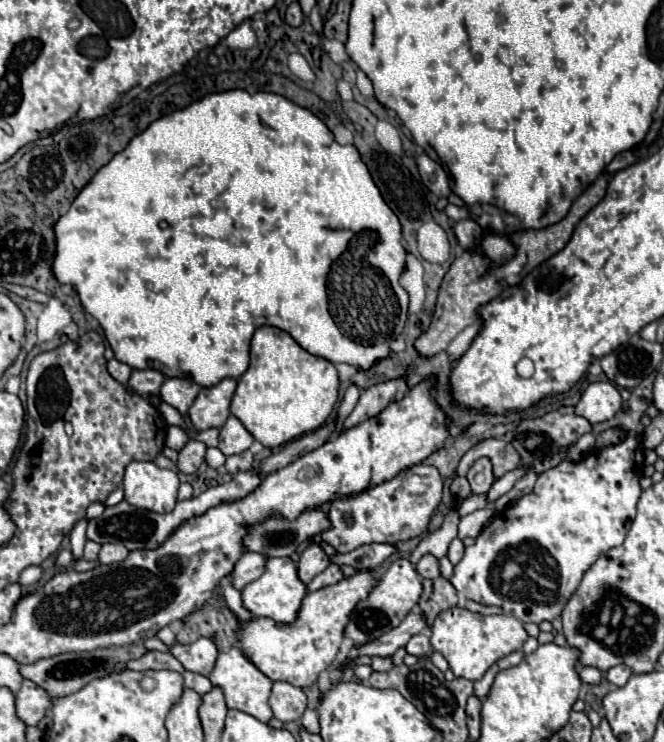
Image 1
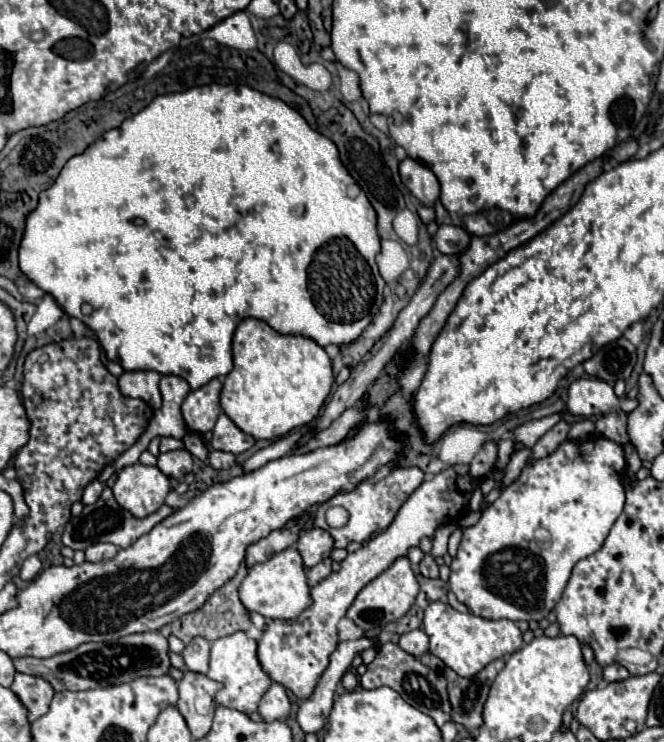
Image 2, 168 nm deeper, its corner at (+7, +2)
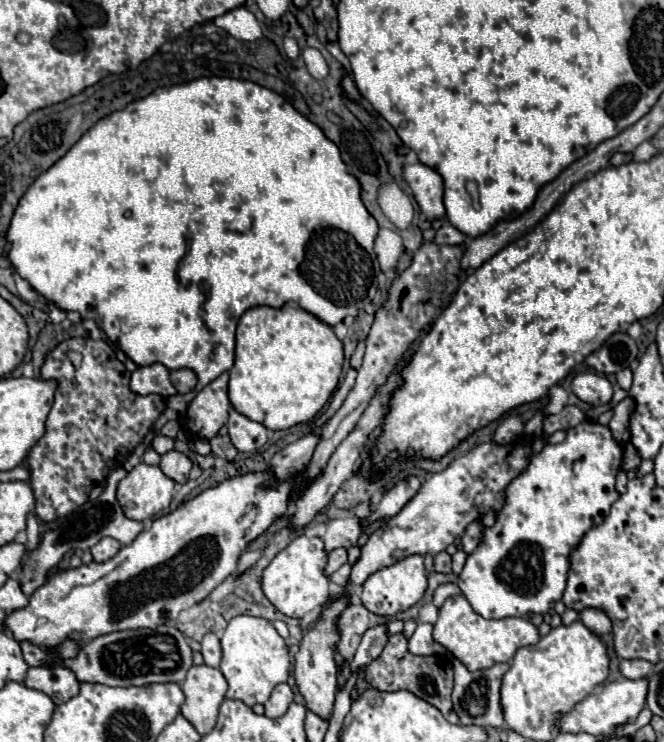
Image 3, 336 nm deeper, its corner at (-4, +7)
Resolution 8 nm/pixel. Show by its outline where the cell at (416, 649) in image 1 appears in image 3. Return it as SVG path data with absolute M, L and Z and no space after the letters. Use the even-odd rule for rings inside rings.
M418 624L408 640L408 650L418 656L444 656L446 648L432 638L432 624Z

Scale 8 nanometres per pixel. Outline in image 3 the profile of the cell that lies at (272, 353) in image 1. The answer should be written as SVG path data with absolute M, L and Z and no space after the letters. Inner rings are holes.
M288 302L280 308L248 308L240 316L236 328L236 358L234 366L230 368L228 396L238 412L244 412L244 416L252 416L252 420L260 420L260 424L264 424L268 430L288 430L300 422L312 420L322 410L322 406L338 386L342 362L342 342L336 338L332 326L302 310L298 304Z

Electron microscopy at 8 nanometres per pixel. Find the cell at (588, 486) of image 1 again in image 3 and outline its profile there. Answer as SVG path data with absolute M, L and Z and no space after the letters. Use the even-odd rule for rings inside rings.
M582 422L574 428L568 430L566 440L560 444L546 444L542 452L532 456L532 462L528 466L526 472L522 472L516 480L512 480L512 484L506 488L506 506L500 510L500 514L496 516L496 524L492 528L484 530L484 538L480 542L480 546L468 556L466 566L462 570L462 574L458 576L458 588L462 590L462 594L468 598L468 602L472 604L474 612L478 612L484 618L508 618L508 616L526 616L528 612L534 614L546 614L554 602L558 602L562 598L564 592L564 580L568 576L568 552L580 542L580 536L584 536L584 532L588 532L588 528L592 528L592 524L600 524L600 520L604 520L604 516L608 516L612 504L620 498L620 494L614 488L616 482L616 472L620 470L622 464L622 448L620 444L616 444L616 440L612 440L612 432L608 426L602 426L598 422Z

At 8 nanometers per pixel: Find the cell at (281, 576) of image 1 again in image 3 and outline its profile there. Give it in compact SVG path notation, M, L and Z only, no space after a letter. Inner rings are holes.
M298 536L294 538L276 558L266 566L262 576L262 590L266 598L284 614L290 618L304 618L310 612L322 608L330 600L328 592L328 576L324 574L326 566L326 550L324 542L320 538L308 538Z

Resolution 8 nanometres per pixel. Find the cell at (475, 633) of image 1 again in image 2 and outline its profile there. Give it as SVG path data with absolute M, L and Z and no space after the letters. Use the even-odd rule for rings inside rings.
M435 601L425 609L423 631L429 635L429 653L439 657L461 677L477 675L487 663L515 653L523 645L521 631L509 619L483 619L473 613L459 613L449 603Z

